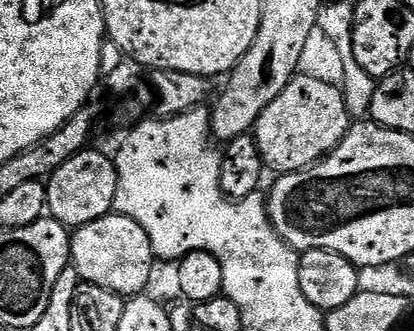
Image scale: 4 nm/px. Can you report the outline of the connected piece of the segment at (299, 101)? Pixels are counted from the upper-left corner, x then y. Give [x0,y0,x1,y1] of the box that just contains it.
[254,73,348,175]

